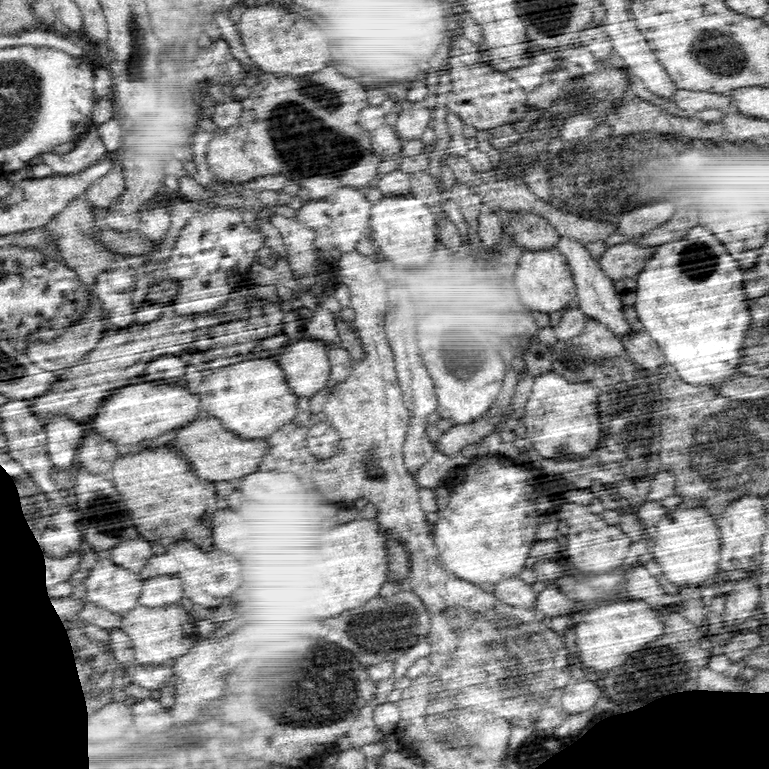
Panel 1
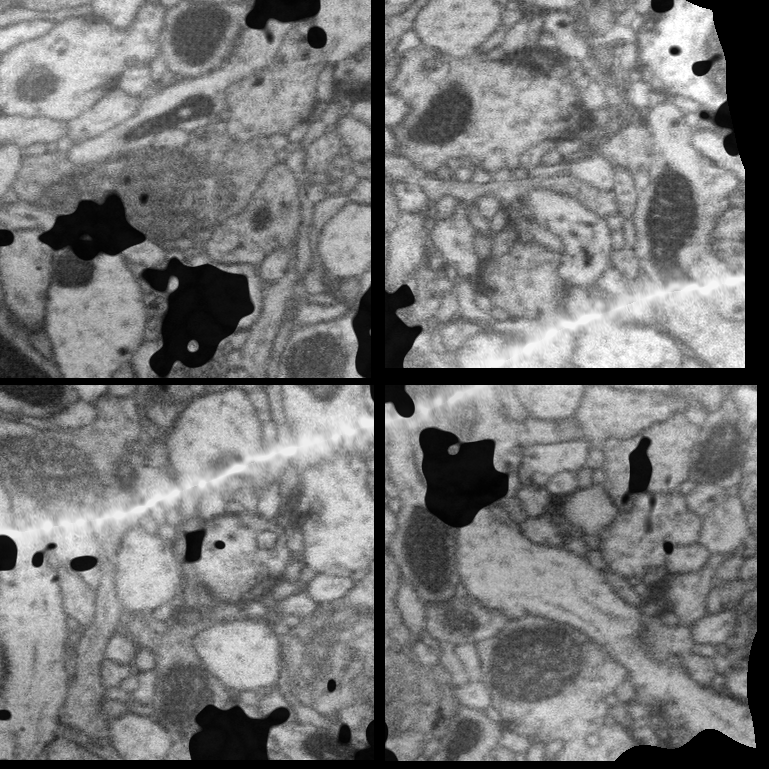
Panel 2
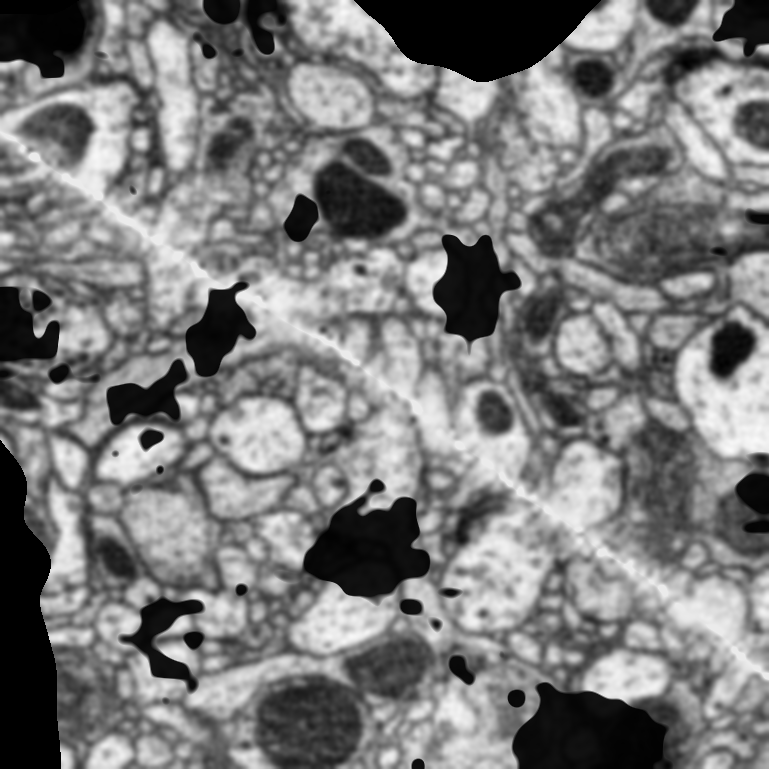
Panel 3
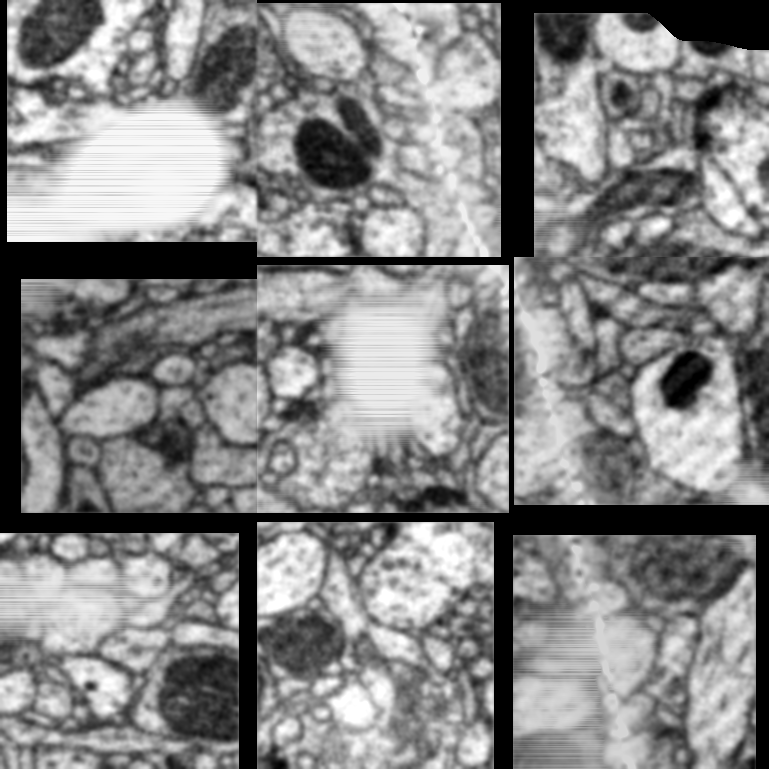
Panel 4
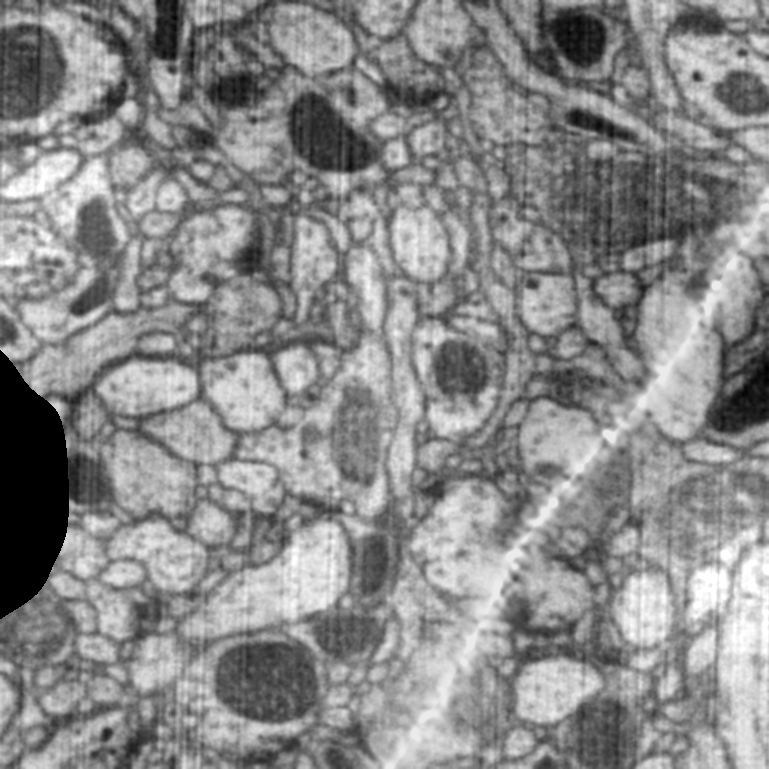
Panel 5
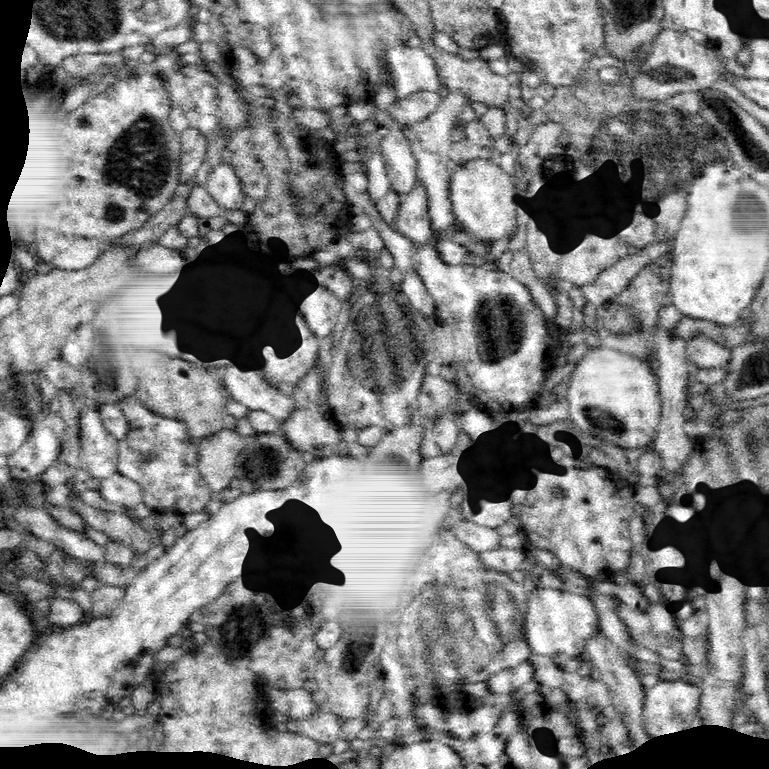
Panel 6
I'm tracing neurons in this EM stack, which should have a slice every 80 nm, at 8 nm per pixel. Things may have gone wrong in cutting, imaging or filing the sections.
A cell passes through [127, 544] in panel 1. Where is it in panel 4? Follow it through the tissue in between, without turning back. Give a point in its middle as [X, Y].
[71, 548]

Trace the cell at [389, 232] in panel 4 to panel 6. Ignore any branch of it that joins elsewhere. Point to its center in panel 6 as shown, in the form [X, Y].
[482, 197]

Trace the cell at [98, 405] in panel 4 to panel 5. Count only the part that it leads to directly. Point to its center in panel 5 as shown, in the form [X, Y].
[141, 386]

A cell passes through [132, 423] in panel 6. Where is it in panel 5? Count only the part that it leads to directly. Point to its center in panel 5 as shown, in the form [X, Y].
[174, 565]

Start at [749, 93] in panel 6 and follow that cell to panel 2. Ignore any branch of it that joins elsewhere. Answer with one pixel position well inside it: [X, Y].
[26, 131]

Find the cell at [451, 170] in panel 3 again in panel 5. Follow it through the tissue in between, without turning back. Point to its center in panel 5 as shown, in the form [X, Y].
[429, 140]

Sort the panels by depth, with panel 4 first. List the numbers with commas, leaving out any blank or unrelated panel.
4, 3, 1, 5, 2, 6

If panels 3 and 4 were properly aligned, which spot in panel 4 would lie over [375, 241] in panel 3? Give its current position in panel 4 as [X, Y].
[342, 196]

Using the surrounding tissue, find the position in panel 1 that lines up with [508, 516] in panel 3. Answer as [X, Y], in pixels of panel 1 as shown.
[500, 469]

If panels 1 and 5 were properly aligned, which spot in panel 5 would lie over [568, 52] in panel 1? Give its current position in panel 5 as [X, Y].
[596, 76]

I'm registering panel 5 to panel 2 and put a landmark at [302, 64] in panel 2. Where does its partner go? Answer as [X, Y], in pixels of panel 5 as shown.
[476, 74]

